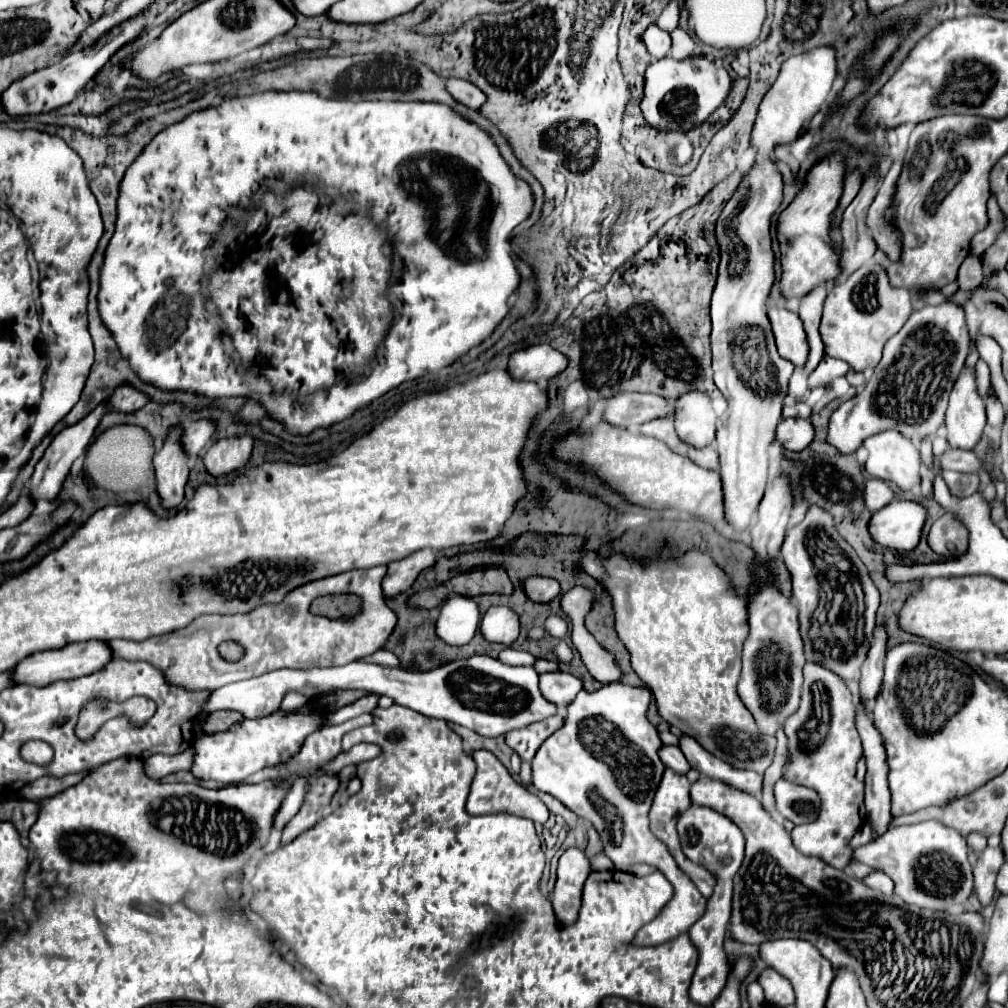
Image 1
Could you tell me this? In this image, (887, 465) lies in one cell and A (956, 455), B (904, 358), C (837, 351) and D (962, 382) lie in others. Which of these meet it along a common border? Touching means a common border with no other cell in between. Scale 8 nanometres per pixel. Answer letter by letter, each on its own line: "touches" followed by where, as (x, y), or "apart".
A: apart
B: touches (885, 429)
C: apart
D: apart

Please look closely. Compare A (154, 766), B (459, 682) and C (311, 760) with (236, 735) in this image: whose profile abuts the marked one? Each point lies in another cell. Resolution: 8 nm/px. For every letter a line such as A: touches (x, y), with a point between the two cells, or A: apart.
A: touches (193, 757)
B: touches (262, 717)
C: touches (295, 753)

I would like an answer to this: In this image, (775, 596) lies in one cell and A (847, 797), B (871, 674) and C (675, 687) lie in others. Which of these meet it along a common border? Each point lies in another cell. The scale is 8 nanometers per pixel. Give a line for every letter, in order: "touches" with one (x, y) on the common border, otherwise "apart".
A: touches (800, 693)
B: apart
C: touches (740, 676)

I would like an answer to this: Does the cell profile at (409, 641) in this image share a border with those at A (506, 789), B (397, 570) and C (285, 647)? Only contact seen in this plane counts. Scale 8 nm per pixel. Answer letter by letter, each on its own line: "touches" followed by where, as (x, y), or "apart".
A: apart
B: touches (395, 595)
C: touches (395, 623)

